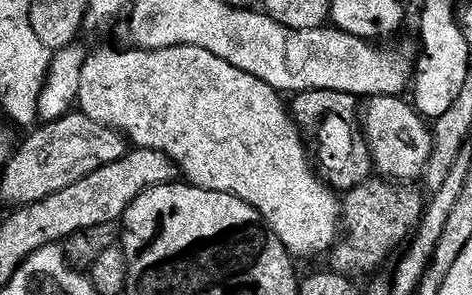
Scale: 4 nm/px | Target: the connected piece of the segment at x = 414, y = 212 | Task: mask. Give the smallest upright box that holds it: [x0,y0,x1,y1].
[332,177,424,277]

